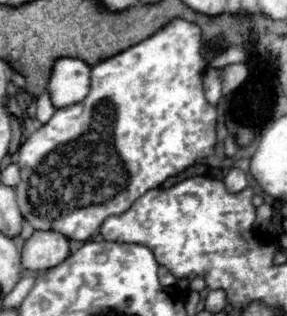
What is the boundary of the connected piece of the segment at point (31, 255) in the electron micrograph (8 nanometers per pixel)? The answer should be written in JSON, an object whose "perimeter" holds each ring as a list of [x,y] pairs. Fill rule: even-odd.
{"perimeter":[[[34,230],[22,248],[22,266],[34,272],[48,270],[64,262],[68,252],[68,238],[60,236],[60,232]]]}

